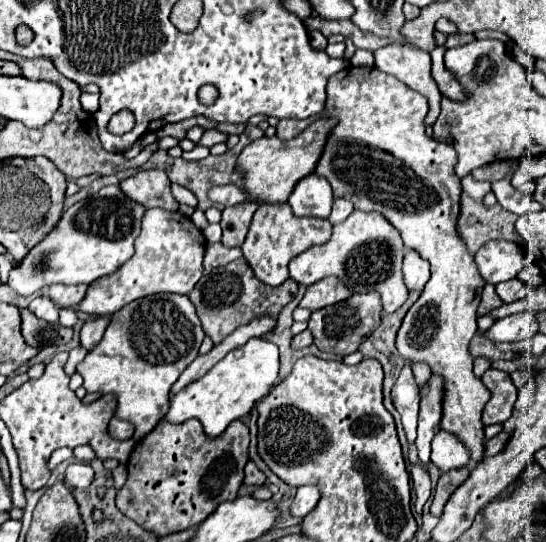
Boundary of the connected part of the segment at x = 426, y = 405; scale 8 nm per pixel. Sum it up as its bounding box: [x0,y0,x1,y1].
[418,374,444,464]

